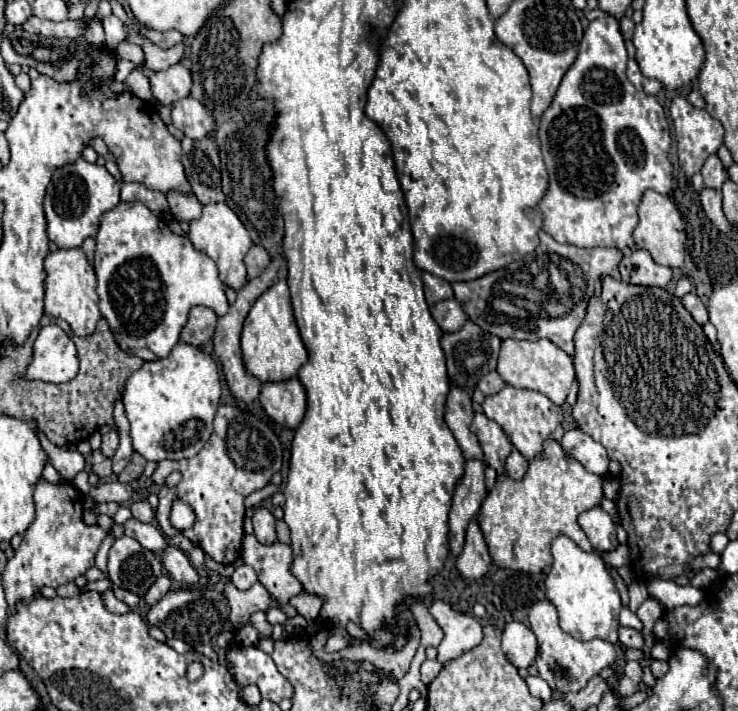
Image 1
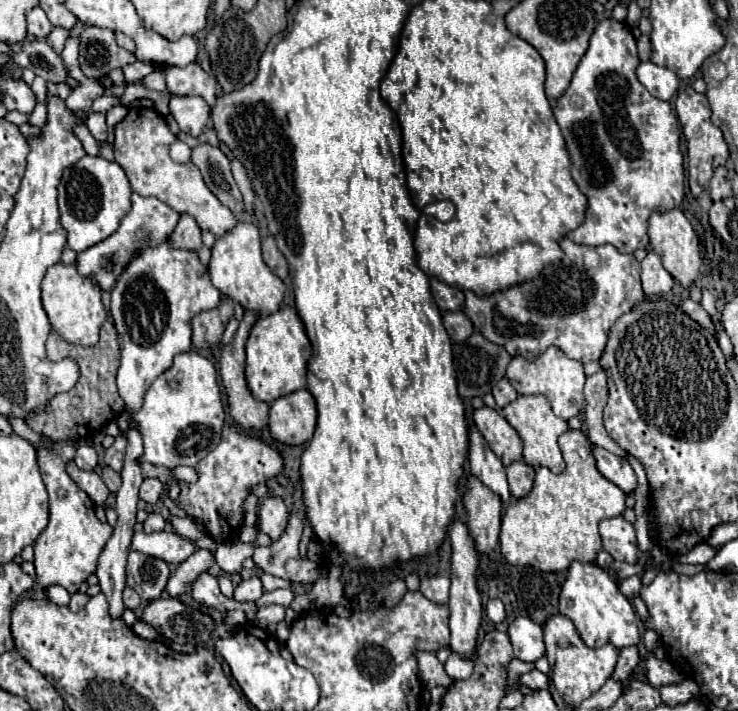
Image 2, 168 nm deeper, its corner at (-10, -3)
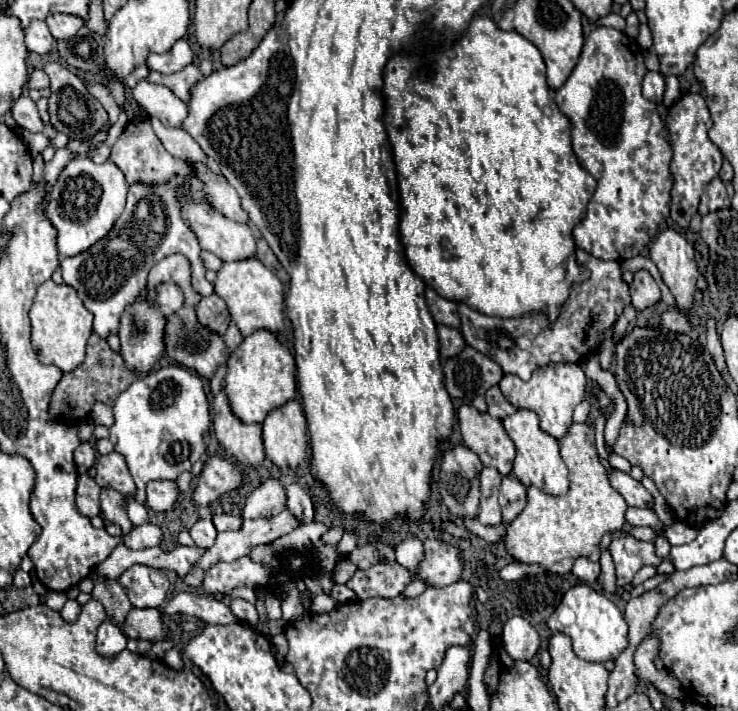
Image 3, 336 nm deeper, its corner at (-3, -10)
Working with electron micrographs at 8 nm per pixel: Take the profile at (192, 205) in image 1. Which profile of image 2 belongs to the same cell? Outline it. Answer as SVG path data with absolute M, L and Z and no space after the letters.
M182 213L170 241L172 241L174 247L198 251L200 245L202 245L202 239L200 239L200 227L194 221L194 217L190 217L188 213Z

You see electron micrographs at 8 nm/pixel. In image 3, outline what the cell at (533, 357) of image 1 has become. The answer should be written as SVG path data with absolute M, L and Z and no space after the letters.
M547 364L541 366L533 372L531 380L521 380L517 376L505 374L503 380L499 382L499 388L503 392L503 396L515 406L515 408L525 408L525 410L533 410L539 416L539 426L543 432L547 432L549 436L561 440L571 426L571 416L575 406L585 398L587 394L587 378L583 374L583 370L577 364Z

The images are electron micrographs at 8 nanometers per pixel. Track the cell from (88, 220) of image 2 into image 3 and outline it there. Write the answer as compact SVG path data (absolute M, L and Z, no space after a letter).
M81 156L69 162L59 180L53 186L51 200L47 206L47 218L57 230L57 250L61 256L75 256L91 248L101 240L115 224L119 214L125 208L129 184L125 182L123 172L107 160L105 164L95 164L91 158Z

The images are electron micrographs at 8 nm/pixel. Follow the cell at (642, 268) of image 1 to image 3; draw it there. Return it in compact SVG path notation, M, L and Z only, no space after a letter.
M639 270L633 276L631 300L633 300L633 306L637 310L645 310L645 308L649 308L661 300L661 290L647 270Z

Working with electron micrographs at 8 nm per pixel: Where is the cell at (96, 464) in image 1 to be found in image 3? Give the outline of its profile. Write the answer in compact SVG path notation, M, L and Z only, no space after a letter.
M111 488L101 490L101 514L105 516L105 520L121 526L121 530L125 534L131 532L133 524L127 518L127 506L123 504L123 494L121 492L115 492Z

